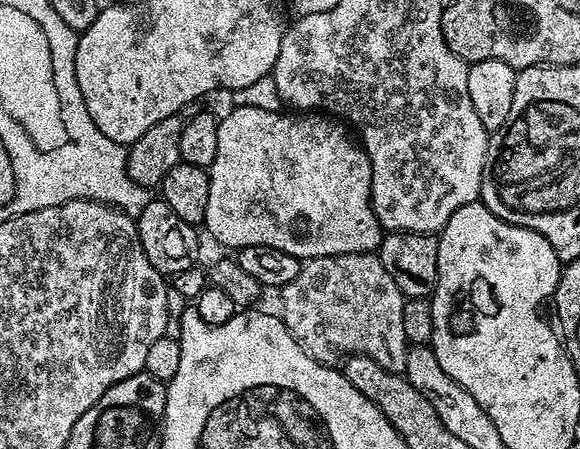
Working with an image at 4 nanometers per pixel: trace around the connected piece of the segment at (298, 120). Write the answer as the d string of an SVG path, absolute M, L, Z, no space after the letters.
M233 106L230 109L230 114L226 116L226 118L222 117L219 121L219 149L215 152L215 160L211 165L207 167L209 171L209 183L211 184L211 192L207 196L207 212L205 213L205 221L203 223L204 229L209 229L209 234L214 238L215 241L218 242L221 246L230 246L233 252L241 250L245 246L250 246L251 244L263 244L267 248L279 248L279 252L287 252L291 256L295 256L296 258L302 260L308 260L311 258L326 258L327 256L339 256L340 254L371 254L374 253L380 247L381 240L383 237L383 231L381 229L381 225L379 224L379 220L375 216L375 212L373 211L373 205L371 204L371 176L373 173L371 172L371 160L369 159L369 155L365 153L364 149L356 141L353 142L349 139L350 131L346 129L344 125L336 117L326 116L321 112L285 112L289 114L283 114L280 109L275 111L268 111L265 108L259 107L239 107Z

